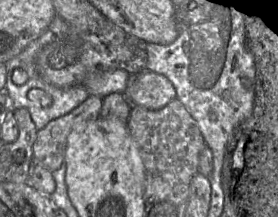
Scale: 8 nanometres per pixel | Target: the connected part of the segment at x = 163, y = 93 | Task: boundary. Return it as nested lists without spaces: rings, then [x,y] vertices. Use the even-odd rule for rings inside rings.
[[[153,71],[139,73],[131,83],[129,92],[124,92],[123,94],[129,96],[132,105],[141,106],[150,110],[161,109],[176,98],[176,90],[172,83],[164,75]]]

